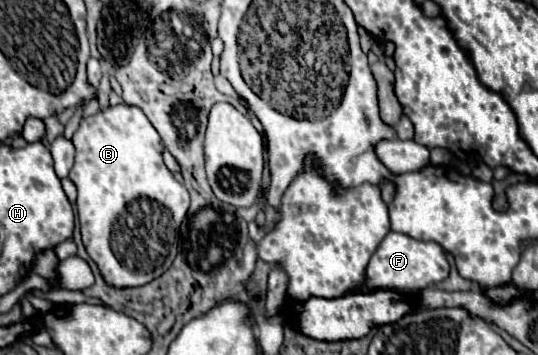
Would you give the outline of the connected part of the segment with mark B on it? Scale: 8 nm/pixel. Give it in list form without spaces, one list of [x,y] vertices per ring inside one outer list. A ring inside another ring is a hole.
[[[119,104],[83,118],[73,144],[77,154],[69,178],[77,186],[81,240],[89,258],[113,288],[149,284],[173,264],[179,226],[189,208],[189,192],[163,164],[157,130],[139,108]],[[147,198],[157,198],[157,202]]]

